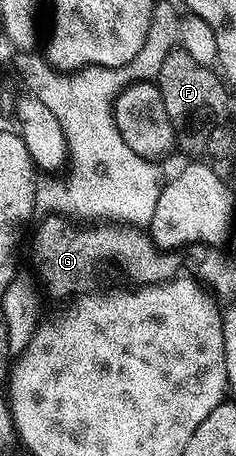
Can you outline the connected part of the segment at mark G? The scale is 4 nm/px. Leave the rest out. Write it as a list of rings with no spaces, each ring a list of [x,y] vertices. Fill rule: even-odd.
[[[48,212],[38,222],[32,234],[32,266],[45,292],[52,298],[75,299],[91,291],[88,289],[103,266],[117,266],[132,284],[155,284],[181,273],[181,255],[161,250],[147,229],[111,220],[77,224],[71,217],[59,212]]]

